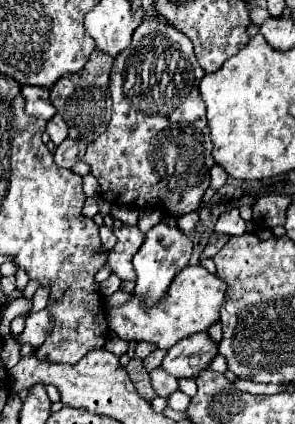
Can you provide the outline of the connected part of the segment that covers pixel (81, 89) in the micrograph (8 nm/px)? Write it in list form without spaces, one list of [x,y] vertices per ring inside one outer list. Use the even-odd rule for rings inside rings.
[[[93,50],[89,62],[77,74],[67,74],[59,78],[51,88],[51,102],[61,114],[61,118],[69,124],[69,138],[79,138],[85,142],[93,142],[99,138],[111,118],[111,94],[109,94],[109,72],[113,66],[113,58],[109,54],[101,54],[101,50]]]

